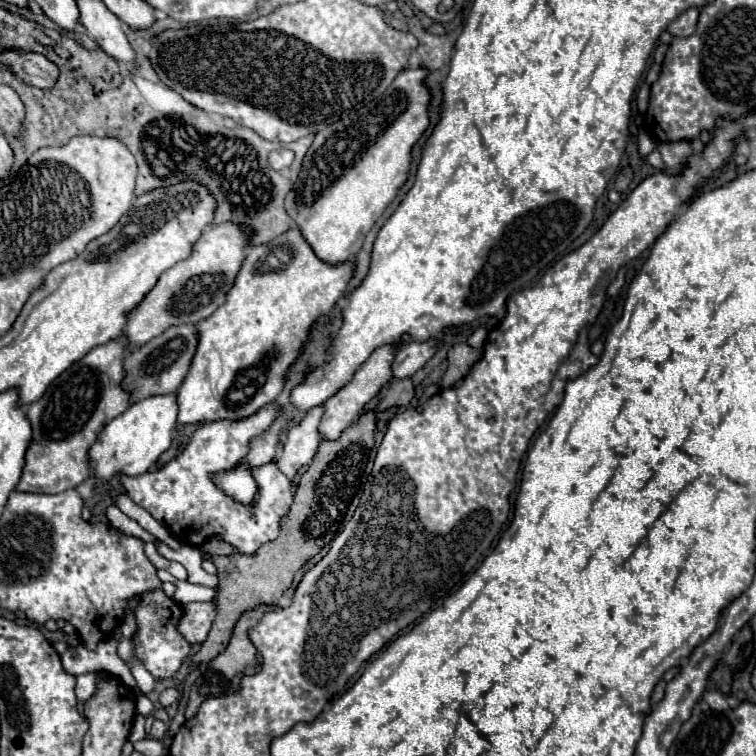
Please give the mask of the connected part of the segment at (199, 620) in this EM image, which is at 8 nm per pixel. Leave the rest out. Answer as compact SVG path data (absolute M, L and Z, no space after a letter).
M212 601L206 603L188 603L184 607L184 617L178 625L178 631L190 643L202 643L212 627L216 615L216 607Z

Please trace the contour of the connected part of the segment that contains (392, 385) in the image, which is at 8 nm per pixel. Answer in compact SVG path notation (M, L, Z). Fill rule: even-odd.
M392 379L382 387L378 397L368 405L368 409L384 411L394 405L410 405L414 397L414 385L412 379Z

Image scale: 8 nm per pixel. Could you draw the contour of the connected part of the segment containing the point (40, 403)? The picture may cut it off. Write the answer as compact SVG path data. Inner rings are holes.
M122 337L88 351L78 363L62 373L62 379L50 383L46 393L28 407L32 423L32 443L26 451L26 465L18 491L28 493L62 493L78 487L90 475L90 447L108 421L124 413L130 405L130 393L122 389L124 371Z

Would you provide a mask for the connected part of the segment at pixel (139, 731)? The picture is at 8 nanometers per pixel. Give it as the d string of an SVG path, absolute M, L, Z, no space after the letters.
M136 715L136 719L134 719L134 725L132 725L132 733L130 733L130 741L132 743L136 743L136 741L140 741L140 739L144 739L146 737L146 731L144 731L144 717L142 715Z

